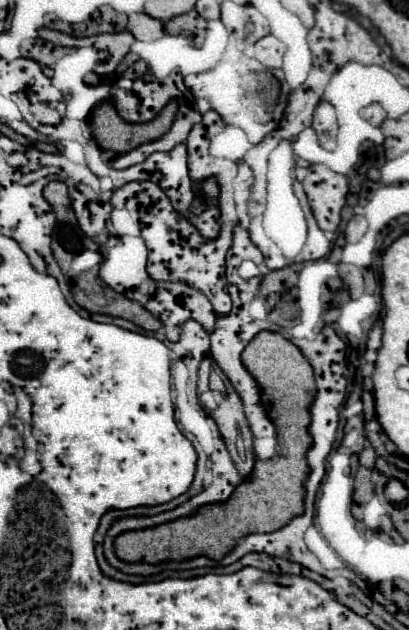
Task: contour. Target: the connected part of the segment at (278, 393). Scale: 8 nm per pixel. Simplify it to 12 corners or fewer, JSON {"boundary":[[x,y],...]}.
{"boundary":[[261,331],[243,365],[277,425],[233,505],[205,505],[127,531],[129,563],[223,559],[245,533],[277,531],[303,511],[313,367]]}

